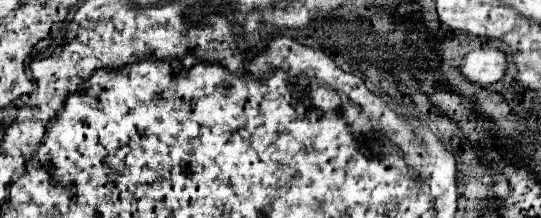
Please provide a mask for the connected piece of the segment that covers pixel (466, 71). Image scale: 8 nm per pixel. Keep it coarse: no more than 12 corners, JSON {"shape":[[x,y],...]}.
{"shape":[[484,46],[462,58],[460,72],[478,86],[498,82],[506,56]]}

